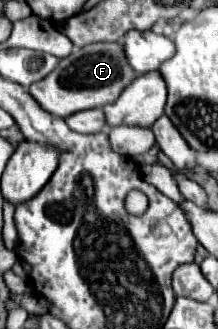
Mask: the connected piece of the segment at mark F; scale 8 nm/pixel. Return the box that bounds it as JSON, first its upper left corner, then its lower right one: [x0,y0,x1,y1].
[28,42,136,118]

